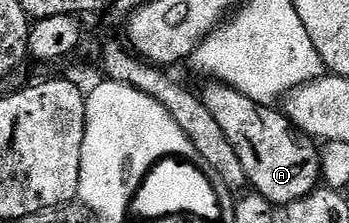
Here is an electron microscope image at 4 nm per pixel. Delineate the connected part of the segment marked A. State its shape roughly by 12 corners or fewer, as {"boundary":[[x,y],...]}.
{"boundary":[[230,85],[200,93],[253,192],[285,207],[319,188],[319,146]]}

